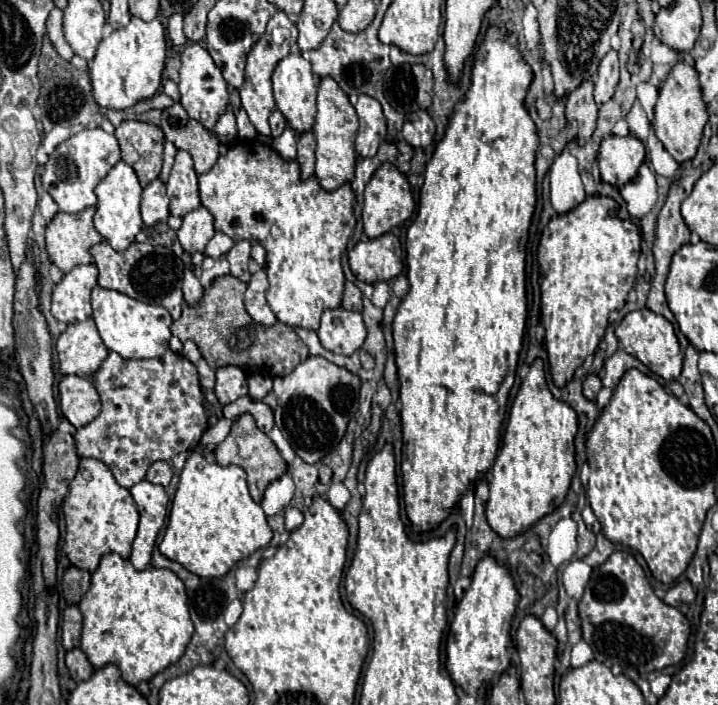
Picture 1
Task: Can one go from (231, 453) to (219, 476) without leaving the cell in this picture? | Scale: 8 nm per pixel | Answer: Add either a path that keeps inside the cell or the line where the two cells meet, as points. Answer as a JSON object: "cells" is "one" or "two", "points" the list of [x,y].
{"cells":"two","points":[[212,460],[221,465],[221,467],[241,467],[247,474],[249,493],[253,501],[261,504]]}

